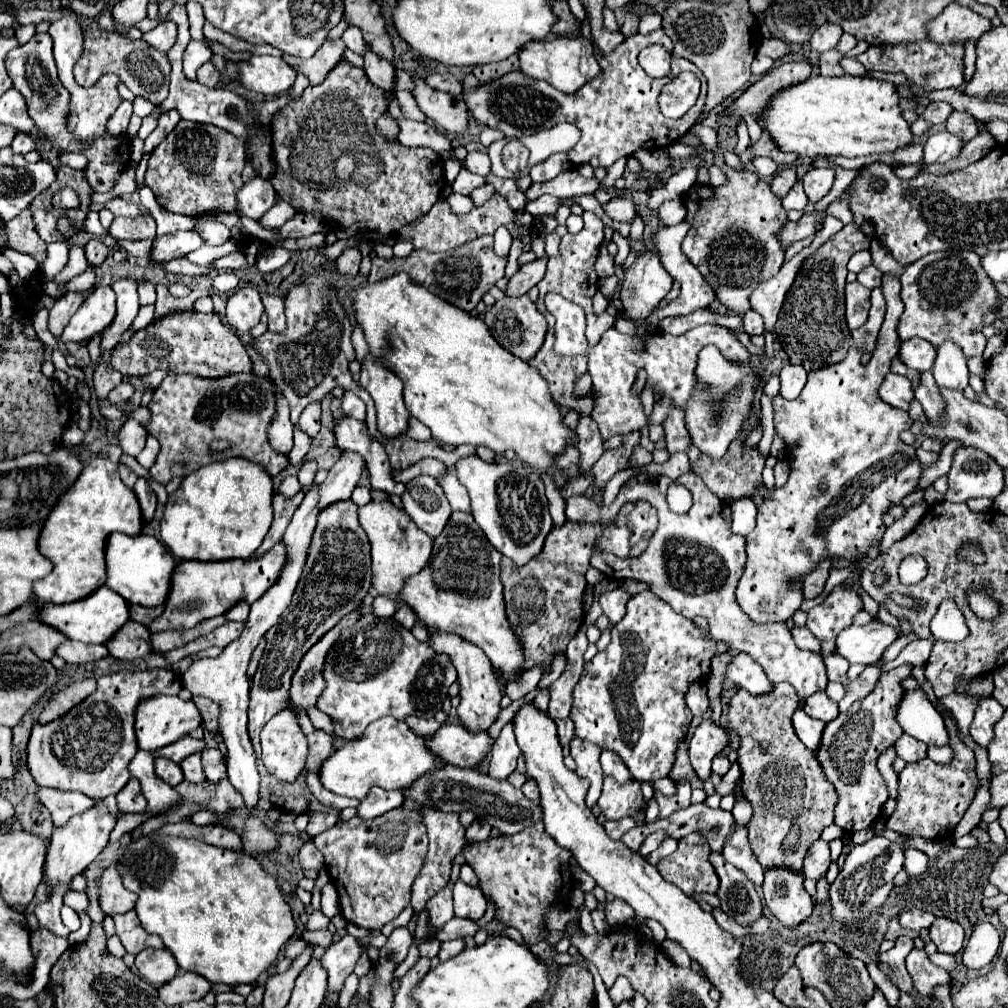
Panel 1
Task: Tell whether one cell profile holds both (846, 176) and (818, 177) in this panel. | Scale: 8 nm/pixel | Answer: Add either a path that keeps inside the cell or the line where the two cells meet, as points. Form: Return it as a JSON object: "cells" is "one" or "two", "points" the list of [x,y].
{"cells":"two","points":[[816,203],[829,193],[835,179],[835,171],[826,163]]}

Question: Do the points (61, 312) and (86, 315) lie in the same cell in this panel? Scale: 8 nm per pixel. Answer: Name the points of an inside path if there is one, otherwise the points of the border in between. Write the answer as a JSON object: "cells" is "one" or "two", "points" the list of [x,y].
{"cells":"two","points":[[62,339],[64,329],[67,327],[67,324],[71,321],[72,315],[81,307],[81,304],[83,304],[85,298],[91,295],[92,290]]}

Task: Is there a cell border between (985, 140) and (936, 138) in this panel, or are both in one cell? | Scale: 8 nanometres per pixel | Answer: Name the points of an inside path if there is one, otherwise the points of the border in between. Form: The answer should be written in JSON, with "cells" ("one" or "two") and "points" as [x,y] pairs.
{"cells":"two","points":[[925,164],[929,165],[934,163],[945,163],[954,160],[962,152],[962,149],[965,147],[966,143]]}

